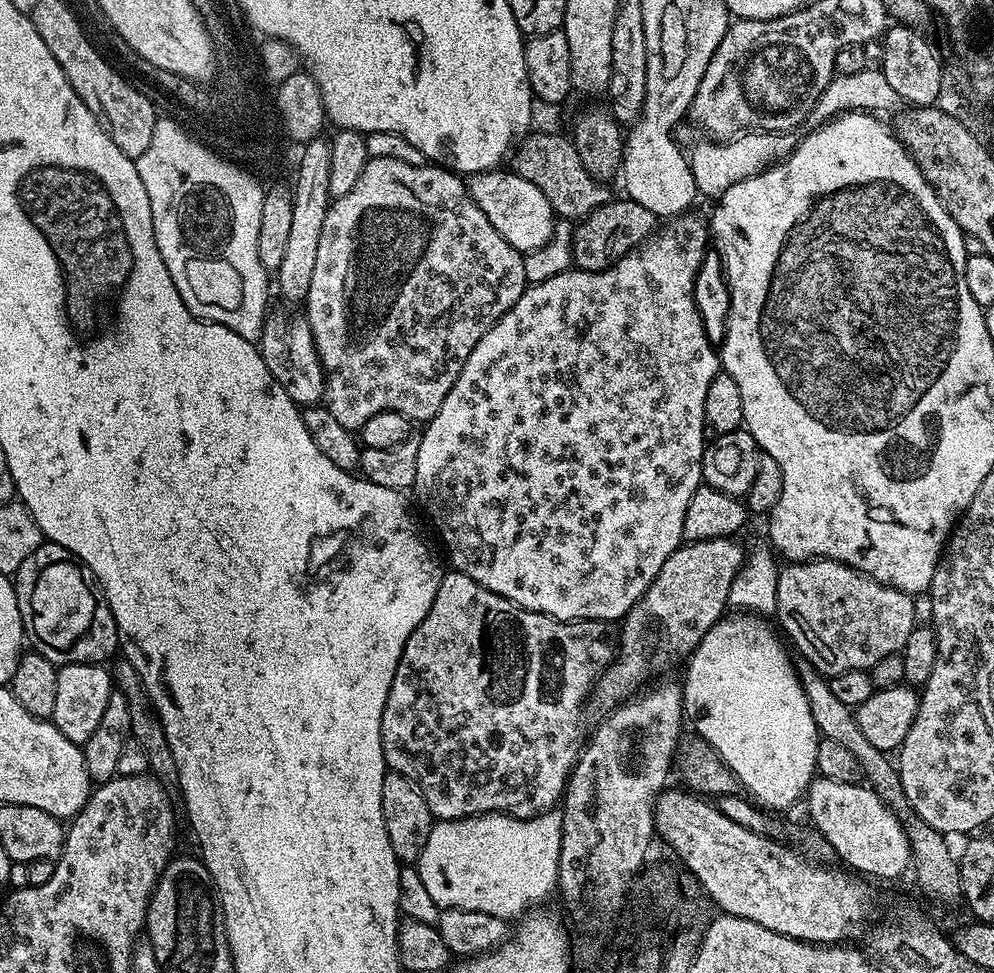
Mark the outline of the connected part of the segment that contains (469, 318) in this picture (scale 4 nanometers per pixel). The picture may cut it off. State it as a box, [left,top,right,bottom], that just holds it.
[306,158,525,430]

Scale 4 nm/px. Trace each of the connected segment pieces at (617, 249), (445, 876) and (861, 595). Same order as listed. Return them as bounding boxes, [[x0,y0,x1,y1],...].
[[572,198,658,272],[414,810,561,922],[774,558,917,677]]

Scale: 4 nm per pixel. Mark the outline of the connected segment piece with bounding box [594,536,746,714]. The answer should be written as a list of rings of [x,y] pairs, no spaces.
[[[719,536],[713,540],[684,542],[674,550],[674,554],[670,554],[670,558],[666,558],[666,562],[662,562],[662,570],[658,570],[646,594],[642,594],[642,598],[625,614],[622,621],[624,629],[618,632],[618,655],[594,685],[594,704],[596,700],[601,713],[607,714],[617,704],[623,704],[637,695],[649,683],[648,675],[651,674],[652,668],[656,672],[664,672],[680,659],[681,663],[700,645],[702,638],[706,638],[708,631],[722,619],[728,608],[730,586],[734,586],[734,578],[744,564],[746,555],[746,548],[738,541],[736,538]]]

